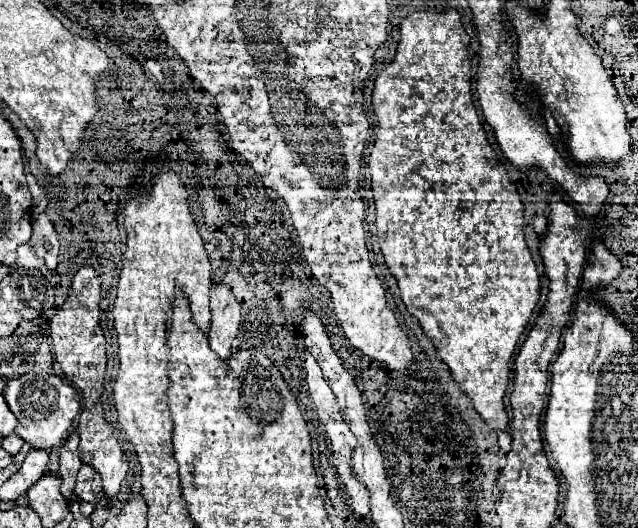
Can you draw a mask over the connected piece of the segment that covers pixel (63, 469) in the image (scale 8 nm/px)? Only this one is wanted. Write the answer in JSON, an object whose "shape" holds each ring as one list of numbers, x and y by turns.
{"shape":[[72,432,66,438,66,442,62,444,60,454,58,454,58,458,60,458,60,478,62,478,62,488,60,490,62,490,62,494,66,498,74,496,76,474,78,474,78,470,82,466,80,458,78,458,78,440,80,440,78,432]]}

